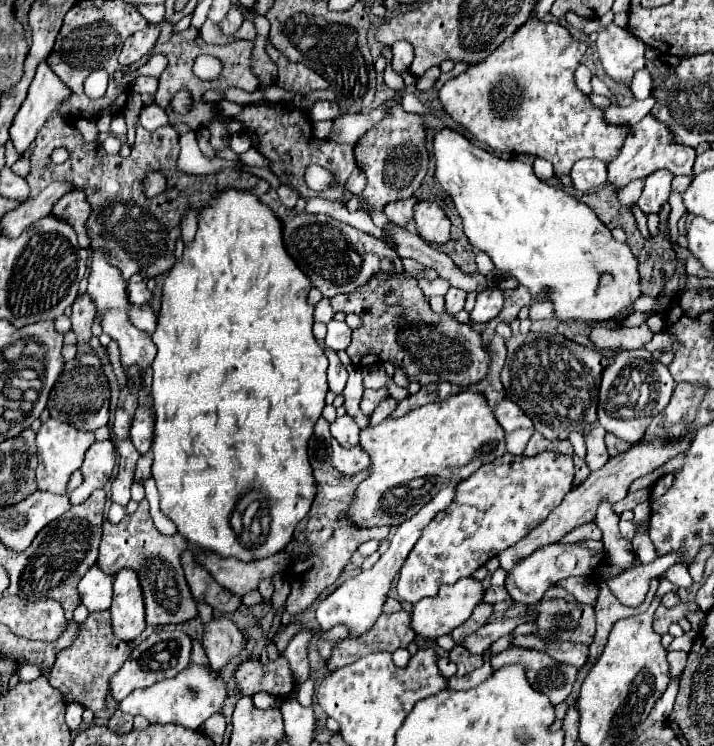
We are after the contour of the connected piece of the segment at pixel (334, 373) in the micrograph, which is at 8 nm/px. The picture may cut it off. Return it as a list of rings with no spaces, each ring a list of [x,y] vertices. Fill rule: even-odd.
[[[324,347],[326,351],[326,357],[330,361],[330,367],[328,367],[328,389],[334,393],[334,395],[342,395],[344,387],[346,387],[346,379],[348,379],[348,373],[344,369],[344,365],[340,363],[336,351]]]

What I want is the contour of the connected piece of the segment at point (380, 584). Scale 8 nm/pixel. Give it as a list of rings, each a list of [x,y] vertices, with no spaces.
[[[452,479],[448,485],[444,485],[444,487],[440,489],[440,493],[436,493],[436,497],[432,497],[432,501],[428,501],[410,521],[404,521],[404,523],[396,529],[396,533],[394,533],[394,537],[392,537],[392,541],[390,541],[388,551],[380,557],[380,561],[378,561],[370,571],[362,571],[360,575],[356,575],[356,577],[344,581],[332,595],[328,595],[324,601],[320,601],[320,605],[318,605],[318,609],[316,609],[316,621],[318,621],[318,625],[320,625],[320,633],[324,633],[324,631],[328,631],[330,627],[342,623],[342,625],[346,625],[346,627],[350,629],[350,637],[354,637],[354,635],[360,635],[360,633],[368,631],[368,629],[374,625],[374,621],[376,621],[376,619],[380,617],[380,613],[382,613],[382,605],[384,605],[384,599],[386,599],[386,595],[388,595],[388,591],[390,591],[390,585],[392,585],[394,577],[398,575],[398,571],[402,569],[402,565],[404,565],[408,553],[412,551],[412,547],[414,547],[416,541],[420,539],[422,529],[424,529],[440,511],[444,511],[444,509],[454,501],[454,497],[456,497],[456,487],[458,487],[458,481],[454,481],[454,479]]]

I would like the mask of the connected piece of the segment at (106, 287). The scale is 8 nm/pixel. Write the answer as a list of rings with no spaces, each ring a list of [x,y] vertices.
[[[94,253],[92,259],[92,271],[88,275],[88,293],[90,297],[96,301],[98,313],[102,315],[102,331],[108,333],[118,345],[120,345],[120,361],[122,367],[128,371],[130,367],[138,367],[140,377],[144,377],[146,369],[152,365],[154,357],[156,357],[156,345],[152,343],[150,335],[132,327],[132,323],[128,321],[128,295],[126,295],[126,281],[120,277],[118,269],[114,265],[110,265],[108,257],[104,253]]]

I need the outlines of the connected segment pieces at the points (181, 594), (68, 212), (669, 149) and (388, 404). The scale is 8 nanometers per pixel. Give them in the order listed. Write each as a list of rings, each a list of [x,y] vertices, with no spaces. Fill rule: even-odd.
[[[142,499],[138,509],[132,515],[126,515],[118,525],[104,523],[98,567],[108,573],[116,575],[120,569],[128,567],[134,569],[140,577],[146,601],[146,623],[148,625],[168,625],[168,623],[184,623],[198,617],[196,599],[192,597],[188,583],[184,579],[184,571],[180,565],[180,553],[188,547],[188,541],[178,533],[174,537],[166,537],[158,533],[154,521],[150,517],[148,501]]]
[[[70,191],[64,197],[60,197],[60,201],[56,201],[56,205],[52,207],[52,215],[60,217],[64,221],[68,221],[78,235],[78,245],[88,249],[90,247],[90,239],[86,233],[86,219],[90,215],[90,205],[84,197],[82,191]]]
[[[646,115],[642,121],[638,121],[636,125],[630,127],[630,133],[626,137],[624,147],[620,149],[620,153],[608,163],[608,183],[614,187],[614,191],[618,193],[620,189],[624,189],[624,185],[628,185],[634,179],[644,179],[650,173],[658,171],[658,169],[668,169],[674,175],[694,175],[692,173],[692,165],[694,165],[694,157],[696,151],[692,147],[686,145],[678,145],[672,141],[672,133],[668,131],[668,127],[664,127],[658,119],[654,119],[652,115]]]
[[[392,397],[384,399],[384,401],[374,409],[374,413],[370,415],[370,425],[376,425],[376,423],[384,421],[384,419],[386,419],[394,409],[396,409],[396,405],[398,405],[396,399],[392,399]]]

